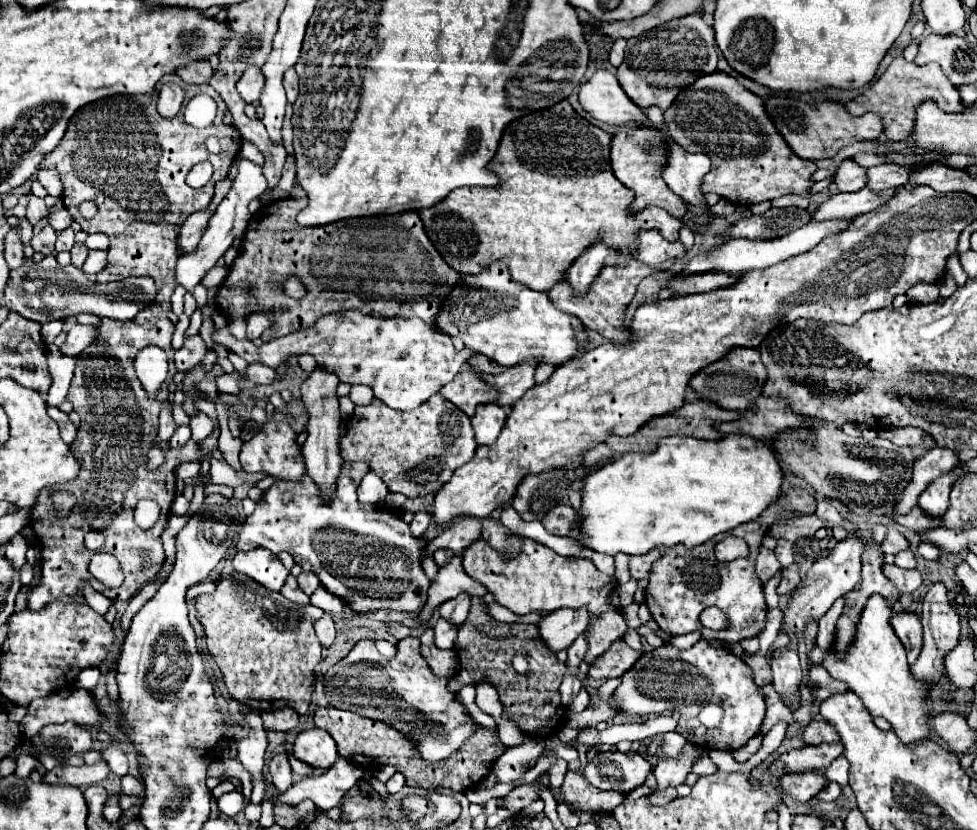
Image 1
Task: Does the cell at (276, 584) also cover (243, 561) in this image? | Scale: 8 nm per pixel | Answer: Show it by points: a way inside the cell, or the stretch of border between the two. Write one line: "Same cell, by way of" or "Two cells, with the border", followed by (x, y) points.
Same cell, by way of (260, 575)

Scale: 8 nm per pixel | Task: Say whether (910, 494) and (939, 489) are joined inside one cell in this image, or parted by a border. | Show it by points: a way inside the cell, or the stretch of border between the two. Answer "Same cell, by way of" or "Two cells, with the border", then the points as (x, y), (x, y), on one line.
Two cells, with the border (917, 502), (920, 494), (923, 494), (923, 491), (934, 480), (937, 480), (944, 474), (951, 473), (954, 468), (960, 466)

